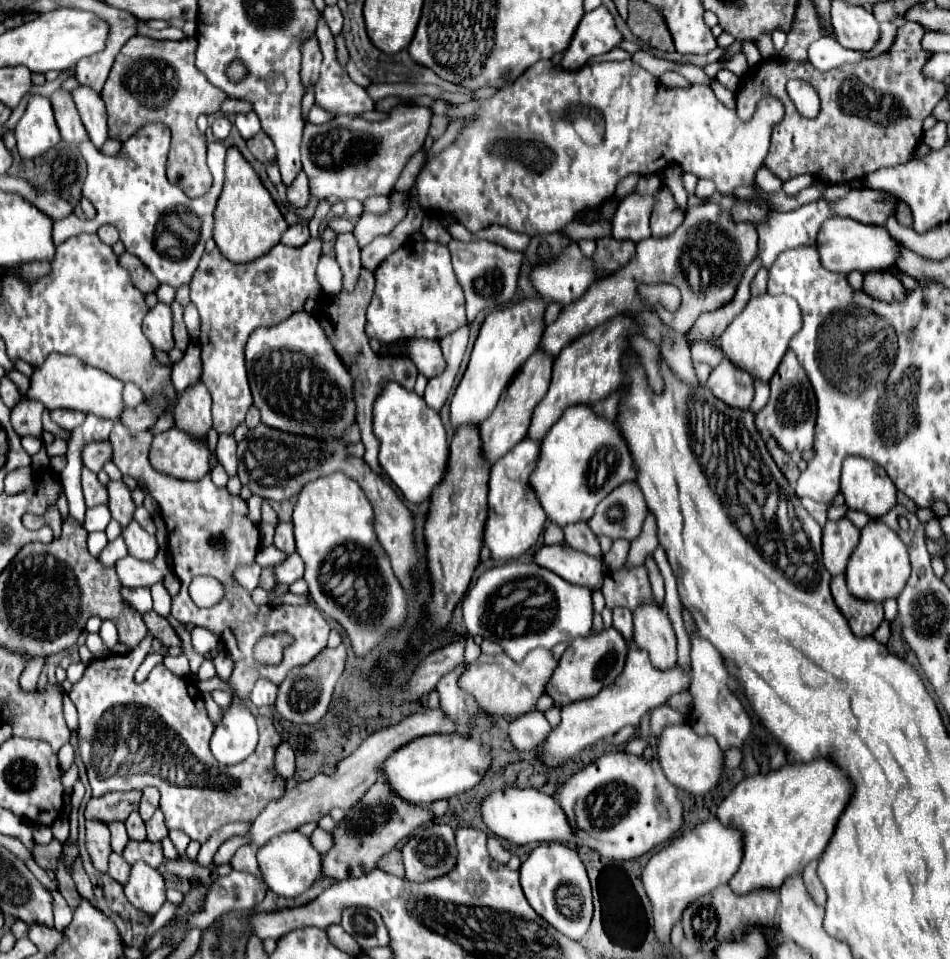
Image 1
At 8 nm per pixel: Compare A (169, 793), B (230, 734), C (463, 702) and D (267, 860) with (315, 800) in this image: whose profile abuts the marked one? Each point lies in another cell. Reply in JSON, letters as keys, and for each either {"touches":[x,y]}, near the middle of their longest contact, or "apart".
{"A":{"touches":[269,802]},"B":"apart","C":{"touches":[448,718]},"D":{"touches":[277,836]}}

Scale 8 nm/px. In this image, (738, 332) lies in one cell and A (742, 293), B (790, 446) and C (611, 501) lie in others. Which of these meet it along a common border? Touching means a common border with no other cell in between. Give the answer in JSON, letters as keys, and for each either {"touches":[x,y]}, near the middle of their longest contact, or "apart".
{"A":{"touches":[735,316]},"B":{"touches":[778,365]},"C":"apart"}

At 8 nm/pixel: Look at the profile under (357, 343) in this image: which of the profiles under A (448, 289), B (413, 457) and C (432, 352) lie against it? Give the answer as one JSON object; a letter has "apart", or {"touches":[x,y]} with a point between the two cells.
{"A":{"touches":[368,305]},"B":{"touches":[372,418]},"C":{"touches":[412,362]}}

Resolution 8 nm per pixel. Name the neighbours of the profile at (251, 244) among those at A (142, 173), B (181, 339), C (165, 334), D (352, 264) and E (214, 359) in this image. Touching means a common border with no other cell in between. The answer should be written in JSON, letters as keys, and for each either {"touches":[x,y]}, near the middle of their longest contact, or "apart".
{"A":{"touches":[220,192]},"B":"apart","C":"apart","D":"apart","E":{"touches":[248,261]}}

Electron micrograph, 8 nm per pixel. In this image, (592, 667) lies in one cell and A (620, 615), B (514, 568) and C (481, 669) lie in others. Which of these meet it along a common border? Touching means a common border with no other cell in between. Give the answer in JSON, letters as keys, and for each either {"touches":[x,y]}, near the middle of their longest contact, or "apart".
{"A":{"touches":[622,635]},"B":{"touches":[580,636]},"C":{"touches":[549,676]}}

